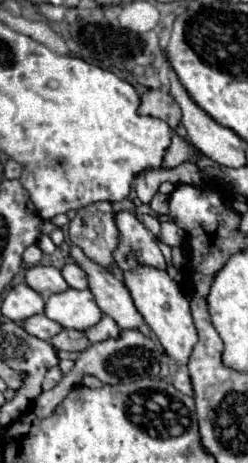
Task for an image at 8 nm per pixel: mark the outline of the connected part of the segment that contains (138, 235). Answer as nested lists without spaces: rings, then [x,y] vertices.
[[[132,212],[116,214],[116,226],[122,234],[118,250],[114,250],[114,260],[120,270],[130,270],[130,266],[138,266],[138,262],[166,270],[166,260],[158,242]]]

